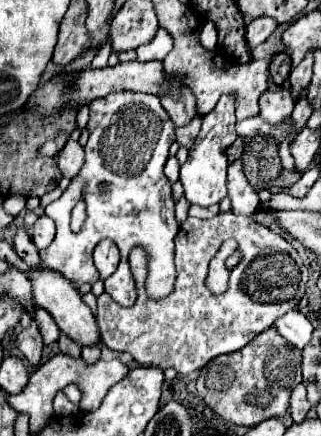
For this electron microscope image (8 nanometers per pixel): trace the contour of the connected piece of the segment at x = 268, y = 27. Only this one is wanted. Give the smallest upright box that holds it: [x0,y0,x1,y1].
[246,17,276,49]

